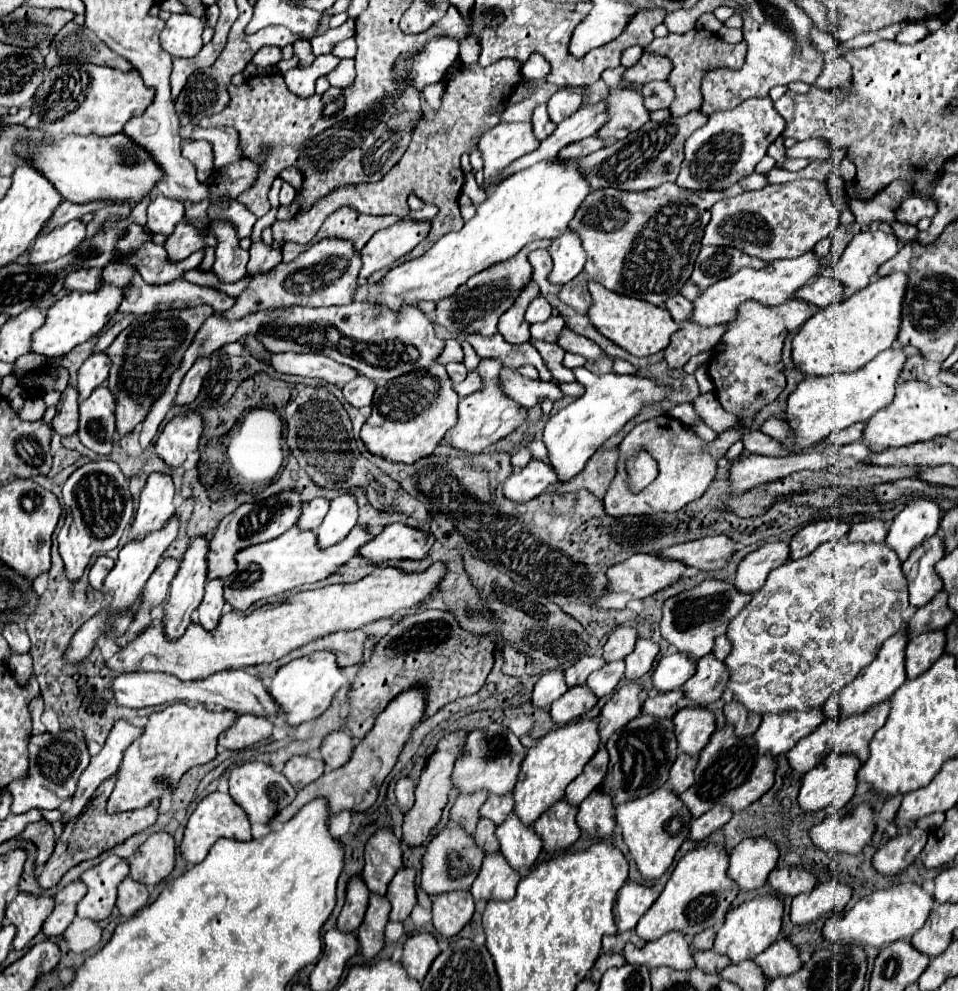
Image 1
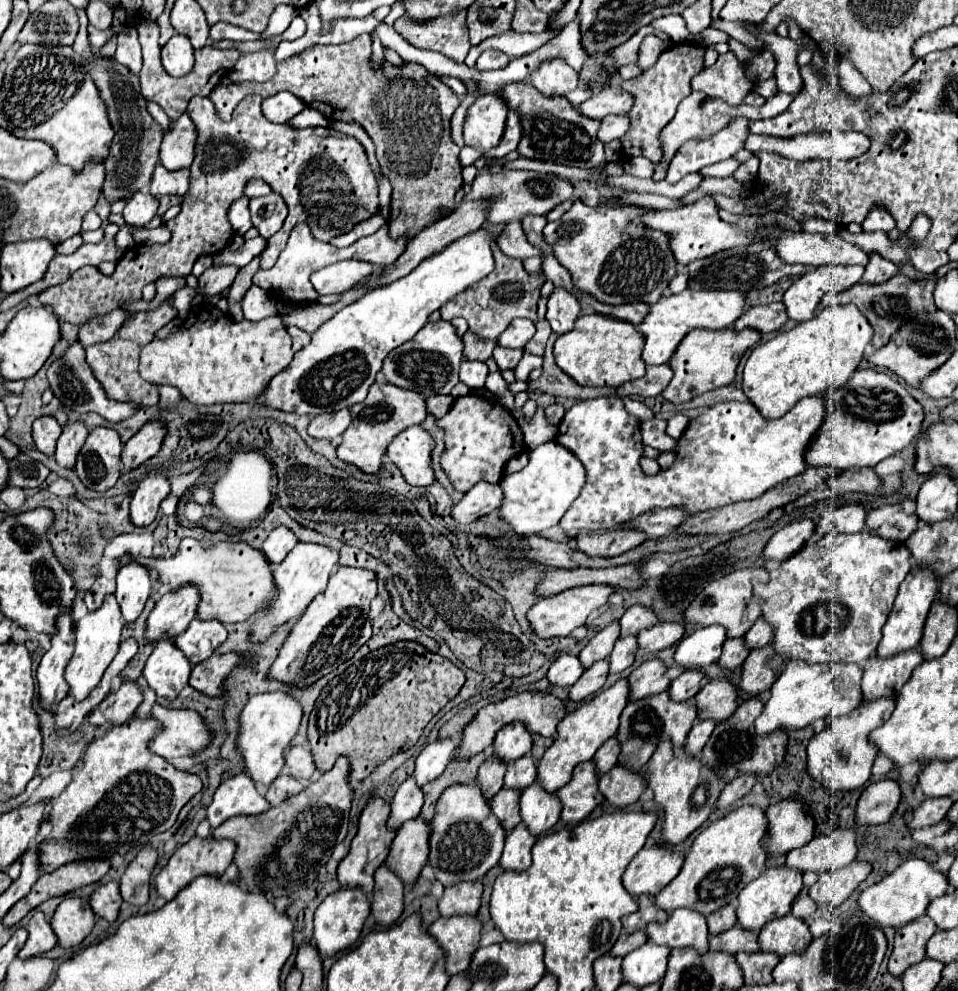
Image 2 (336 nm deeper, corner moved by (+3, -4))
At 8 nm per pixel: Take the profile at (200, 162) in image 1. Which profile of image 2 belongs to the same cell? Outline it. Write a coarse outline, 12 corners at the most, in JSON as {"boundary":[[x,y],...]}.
{"boundary":[[155,166],[151,194],[179,194],[189,190],[189,170]]}

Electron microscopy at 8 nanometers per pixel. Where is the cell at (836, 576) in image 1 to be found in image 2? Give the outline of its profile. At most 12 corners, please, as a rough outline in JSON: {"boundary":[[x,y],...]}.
{"boundary":[[903,542],[805,544],[755,586],[771,646],[805,664],[873,656]]}

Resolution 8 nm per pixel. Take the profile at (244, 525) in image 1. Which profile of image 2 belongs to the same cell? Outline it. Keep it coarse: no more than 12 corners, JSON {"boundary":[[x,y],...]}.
{"boundary":[[199,590],[167,592],[147,618],[147,640],[177,636],[197,616]]}

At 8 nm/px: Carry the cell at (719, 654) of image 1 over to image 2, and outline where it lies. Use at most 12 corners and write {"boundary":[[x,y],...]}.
{"boundary":[[763,618],[743,636],[749,650],[771,642],[771,628]]}

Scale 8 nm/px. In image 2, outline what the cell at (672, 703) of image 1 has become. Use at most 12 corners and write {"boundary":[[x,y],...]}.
{"boundary":[[685,670],[669,686],[675,702],[691,700],[699,692],[703,674]]}

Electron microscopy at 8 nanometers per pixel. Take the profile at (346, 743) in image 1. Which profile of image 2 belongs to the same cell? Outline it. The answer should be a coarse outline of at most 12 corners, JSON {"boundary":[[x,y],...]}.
{"boundary":[[291,746],[285,764],[297,780],[309,780],[315,772],[311,750]]}

